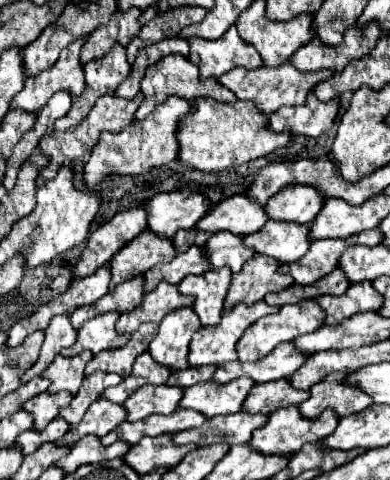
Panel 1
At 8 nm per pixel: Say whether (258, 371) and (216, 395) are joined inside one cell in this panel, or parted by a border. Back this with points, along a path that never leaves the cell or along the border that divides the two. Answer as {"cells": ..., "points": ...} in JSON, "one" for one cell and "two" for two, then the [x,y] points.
{"cells":"two","points":[[211,381],[219,385],[224,385],[228,382],[231,382],[232,380],[235,380],[236,378],[248,377],[254,381],[255,385]]}

